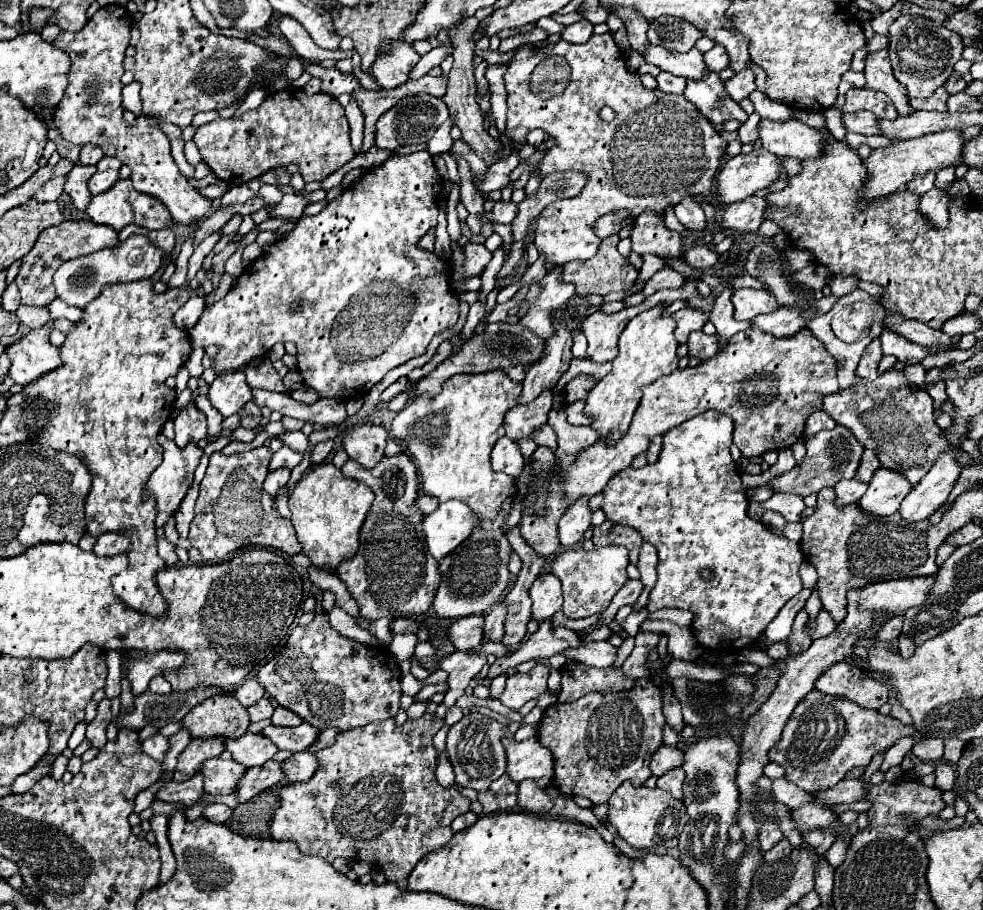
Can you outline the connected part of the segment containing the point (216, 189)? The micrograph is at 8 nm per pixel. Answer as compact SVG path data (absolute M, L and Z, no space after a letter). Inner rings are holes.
M218 182L218 184L212 184L212 186L200 188L200 192L204 192L204 196L206 196L206 198L212 198L212 200L220 198L226 190L228 190L228 184L226 184L226 182Z

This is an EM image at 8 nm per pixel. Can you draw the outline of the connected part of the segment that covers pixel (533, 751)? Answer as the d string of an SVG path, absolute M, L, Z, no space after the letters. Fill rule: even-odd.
M528 738L522 742L516 740L508 740L504 742L504 750L506 750L506 774L520 784L522 780L530 778L534 780L540 788L548 788L550 780L552 780L552 754L550 750L546 750L538 738Z

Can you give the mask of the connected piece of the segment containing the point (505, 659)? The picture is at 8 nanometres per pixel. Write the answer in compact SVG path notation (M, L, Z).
M544 620L540 624L540 628L528 636L528 640L524 640L524 644L518 650L510 650L506 656L496 658L496 662L490 666L488 670L488 680L494 680L496 676L504 674L510 668L520 666L522 662L528 660L546 660L554 654L562 654L570 648L578 648L582 644L582 640L578 638L576 632L558 626L554 628L550 620Z

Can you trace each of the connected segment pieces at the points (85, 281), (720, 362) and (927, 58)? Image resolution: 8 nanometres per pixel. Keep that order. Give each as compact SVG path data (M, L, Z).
M132 234L130 238L118 242L116 246L102 248L94 254L64 262L54 274L56 296L70 306L84 308L88 302L92 302L102 292L104 286L150 278L160 268L160 262L162 262L162 248L156 246L154 242L150 242L142 234Z
M756 326L742 330L734 334L714 358L704 360L696 368L688 366L676 370L674 374L662 376L646 386L626 438L614 446L602 446L602 442L592 444L578 454L566 480L560 476L552 478L546 514L534 516L530 504L522 510L522 536L542 556L556 554L560 550L558 520L576 498L592 498L602 492L614 474L628 468L638 454L648 450L654 436L668 432L672 426L686 422L702 410L712 408L728 414L734 420L734 444L740 448L744 458L752 458L766 450L782 450L804 440L804 422L808 414L822 408L822 394L832 392L838 392L834 356L828 354L810 330L802 328L788 338L772 338Z
M900 16L890 26L888 38L892 70L896 80L906 86L908 98L930 98L936 88L940 88L950 78L952 68L962 54L962 38L956 32L922 16Z

